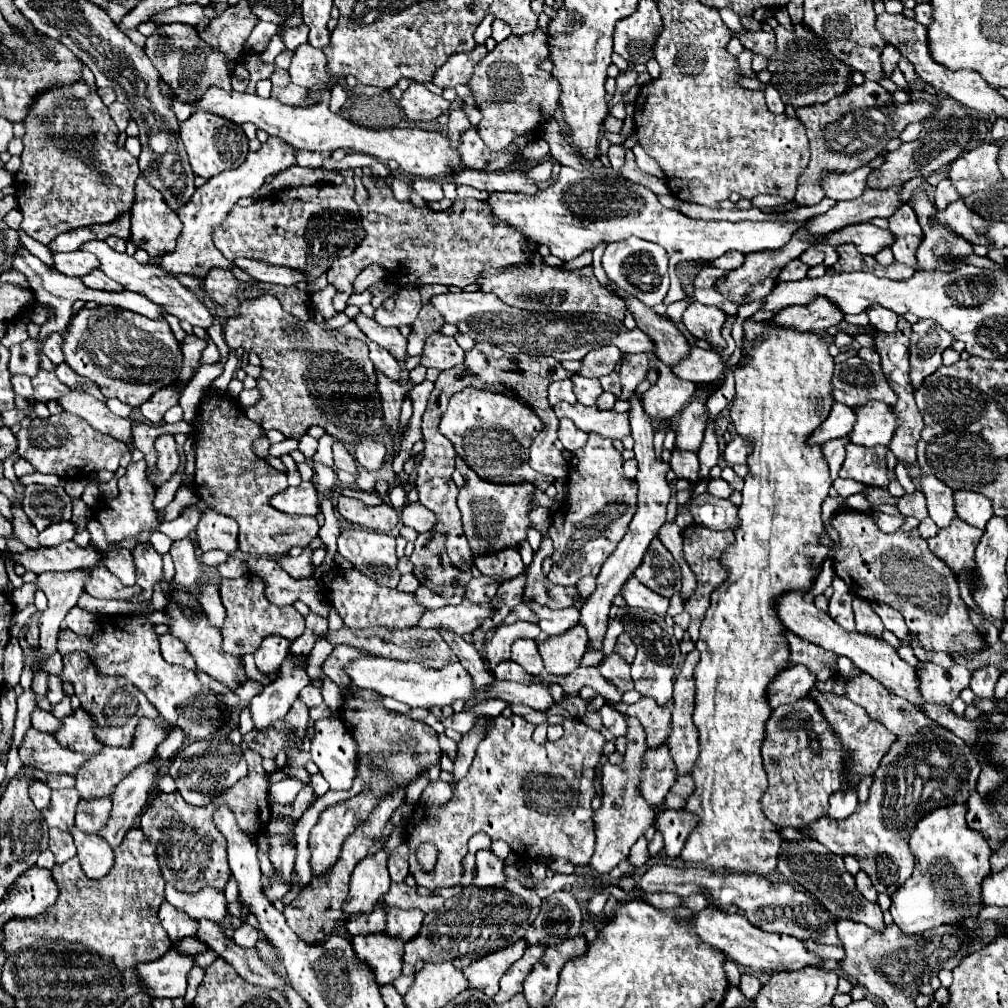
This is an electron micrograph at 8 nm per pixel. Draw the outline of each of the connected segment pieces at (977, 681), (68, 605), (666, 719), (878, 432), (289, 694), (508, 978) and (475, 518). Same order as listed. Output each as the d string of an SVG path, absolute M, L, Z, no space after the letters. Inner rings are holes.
M984 665L972 673L970 689L974 691L974 695L994 695L994 685L996 685L998 677L1000 677L998 667Z
M74 569L74 571L64 572L44 572L36 577L36 581L25 583L21 588L14 589L14 601L24 608L30 603L31 597L40 589L46 593L48 597L48 609L40 615L38 619L38 627L40 627L40 649L38 655L40 657L50 657L56 653L56 639L58 639L58 631L60 631L60 623L64 621L66 613L76 605L78 597L84 593L84 585L90 579L90 571L86 569ZM33 594L33 595L32 595Z
M642 697L638 703L634 705L624 705L624 703L612 703L614 709L636 717L644 731L646 731L646 739L648 739L648 747L658 747L660 743L664 743L670 735L670 727L672 727L672 701L666 705L658 705L654 703L654 699Z
M884 401L866 403L866 407L856 407L858 421L854 429L850 431L852 443L864 445L864 447L876 447L876 445L890 445L892 435L898 429L898 417L892 405Z
M286 657L278 677L266 685L262 693L252 697L250 715L256 731L266 731L276 721L282 721L302 687L310 685L310 677L304 671L304 661L304 657L298 657L298 663L294 663L290 657Z
M544 943L532 945L524 951L524 955L510 965L510 969L504 973L504 977L500 979L500 991L494 997L496 1003L504 1003L508 1001L512 995L522 991L522 979L526 977L526 971L530 971L530 967L534 967L534 963L542 957L542 953L546 951Z
M456 457L456 469L464 475L464 487L458 495L458 507L462 511L464 531L472 549L472 555L482 551L498 551L502 547L518 547L522 539L526 539L526 531L530 527L528 511L532 509L532 491L530 483L512 483L498 485L480 479L460 457Z

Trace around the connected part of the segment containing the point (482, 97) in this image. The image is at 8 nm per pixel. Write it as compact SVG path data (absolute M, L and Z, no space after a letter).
M542 27L528 35L510 35L474 67L474 75L468 85L474 91L476 107L482 111L478 133L492 151L502 151L516 135L540 133L540 127L554 117L558 109L560 83L548 71L538 67L540 61L550 59L548 39L546 29Z

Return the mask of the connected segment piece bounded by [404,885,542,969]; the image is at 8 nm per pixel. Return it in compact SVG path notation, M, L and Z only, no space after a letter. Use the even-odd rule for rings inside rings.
M468 885L460 891L460 899L446 901L446 905L438 911L426 913L418 937L406 941L404 945L404 963L412 963L412 953L418 953L418 957L424 963L442 963L450 961L456 967L468 967L470 963L478 961L480 957L498 951L502 947L508 947L510 943L524 937L530 923L536 919L540 911L542 899L528 891L526 895L514 895L504 887L476 887ZM426 939L430 941L428 951L418 949L418 941Z

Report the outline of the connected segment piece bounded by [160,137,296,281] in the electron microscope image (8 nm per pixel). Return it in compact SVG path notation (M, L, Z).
M268 137L268 141L262 145L260 151L250 151L248 153L242 167L238 167L234 171L224 171L222 175L214 175L214 179L208 179L202 187L196 189L196 193L190 197L190 201L184 203L178 209L178 217L184 223L184 229L182 229L182 235L178 239L178 245L176 245L174 253L164 255L160 265L168 273L194 275L196 279L204 279L204 275L206 275L206 271L210 271L210 267L232 267L232 271L238 275L238 279L250 281L252 277L248 277L244 271L234 267L234 263L226 261L222 257L222 253L214 247L212 229L218 223L222 223L222 219L230 213L230 209L236 205L238 199L252 197L254 191L258 191L262 187L262 183L268 175L276 175L284 169L288 169L294 163L296 163L294 161L294 149L286 141L282 141L278 137Z

